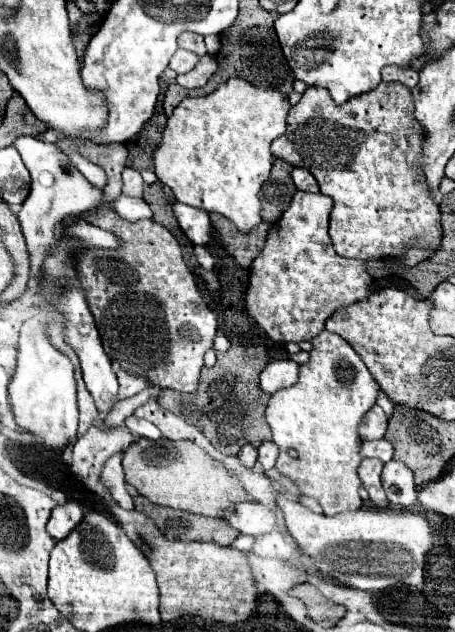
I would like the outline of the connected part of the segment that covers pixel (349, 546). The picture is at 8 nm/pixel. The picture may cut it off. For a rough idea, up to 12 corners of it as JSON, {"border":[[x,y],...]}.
{"border":[[275,468],[277,508],[321,574],[359,590],[423,586],[423,516],[315,514]]}

